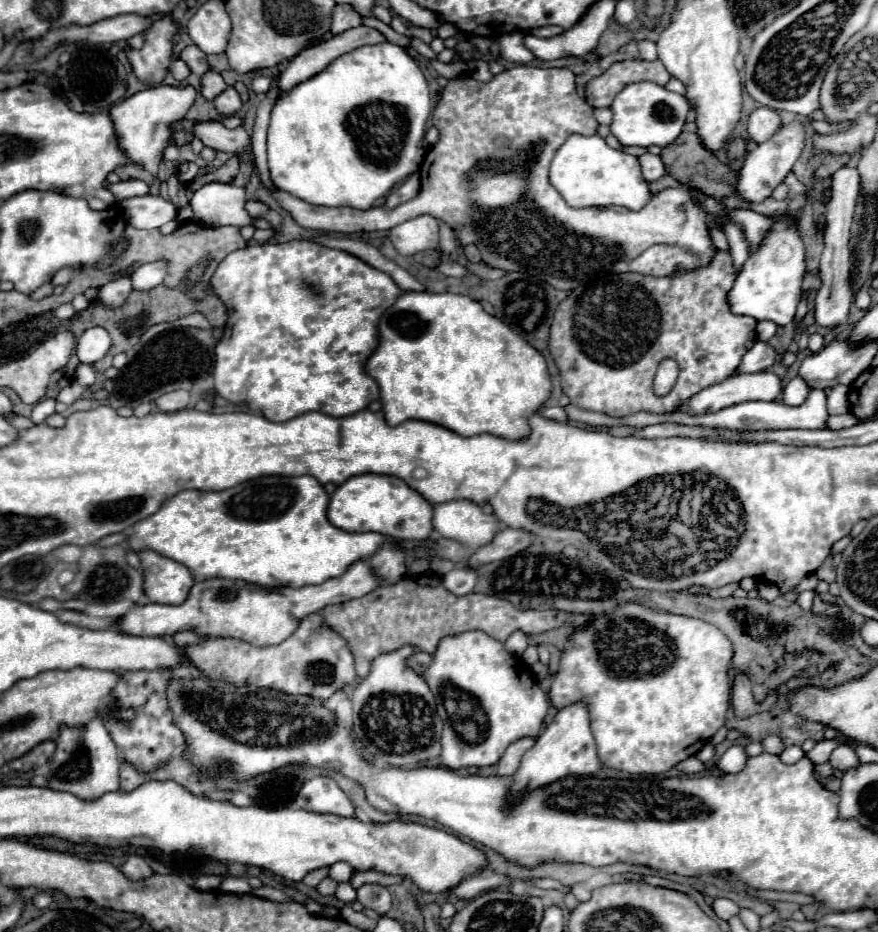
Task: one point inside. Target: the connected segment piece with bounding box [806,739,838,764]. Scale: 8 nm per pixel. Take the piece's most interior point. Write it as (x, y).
(821, 752)

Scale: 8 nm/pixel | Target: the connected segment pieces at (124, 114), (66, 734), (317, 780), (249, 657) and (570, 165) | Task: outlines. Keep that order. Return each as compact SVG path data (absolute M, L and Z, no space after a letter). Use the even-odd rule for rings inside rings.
M157 85L157 87L147 87L129 99L113 105L109 109L109 115L115 123L115 131L119 137L119 147L125 151L127 159L131 163L143 165L147 171L157 175L159 163L163 159L163 151L167 147L169 137L159 137L159 129L167 129L169 123L181 119L189 107L195 103L197 91L193 85Z
M95 715L87 725L81 725L81 727L63 725L59 729L55 743L57 743L57 747L49 761L49 775L47 775L49 789L73 793L75 797L79 797L83 801L93 801L105 793L119 791L117 747L111 741L101 715Z
M319 775L305 781L295 797L295 805L307 811L325 811L353 817L353 803L327 775Z
M307 615L297 631L285 639L279 645L273 647L253 647L249 643L241 643L237 639L203 639L197 645L187 645L183 647L185 655L189 657L189 661L209 679L213 681L229 681L235 687L255 687L255 689L273 689L273 691L281 691L287 695L309 695L315 699L329 699L335 691L339 691L341 687L345 687L347 683L355 681L355 667L353 667L353 655L349 653L349 647L345 643L345 639L341 639L335 631L331 631L329 627L325 627L321 623L321 615Z
M571 135L555 153L551 161L549 179L571 207L621 205L637 211L649 201L651 195L649 183L645 183L641 175L639 159L625 151L611 149L607 141L599 135Z

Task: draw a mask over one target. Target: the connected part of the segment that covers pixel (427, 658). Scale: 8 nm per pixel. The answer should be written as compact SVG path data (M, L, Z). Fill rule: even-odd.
M413 653L413 657L409 659L409 667L413 667L413 671L417 671L419 675L423 675L427 671L427 667L433 663L433 657L429 653Z

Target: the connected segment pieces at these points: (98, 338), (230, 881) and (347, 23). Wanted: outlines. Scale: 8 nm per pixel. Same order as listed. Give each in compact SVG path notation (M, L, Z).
M91 327L77 341L77 357L81 363L93 365L95 361L103 359L109 347L111 347L109 333L103 327Z
M227 877L227 879L221 881L219 889L225 891L225 893L249 893L251 891L245 877Z
M335 5L331 33L337 35L337 33L341 33L349 27L357 27L357 25L361 25L361 15L351 5Z

